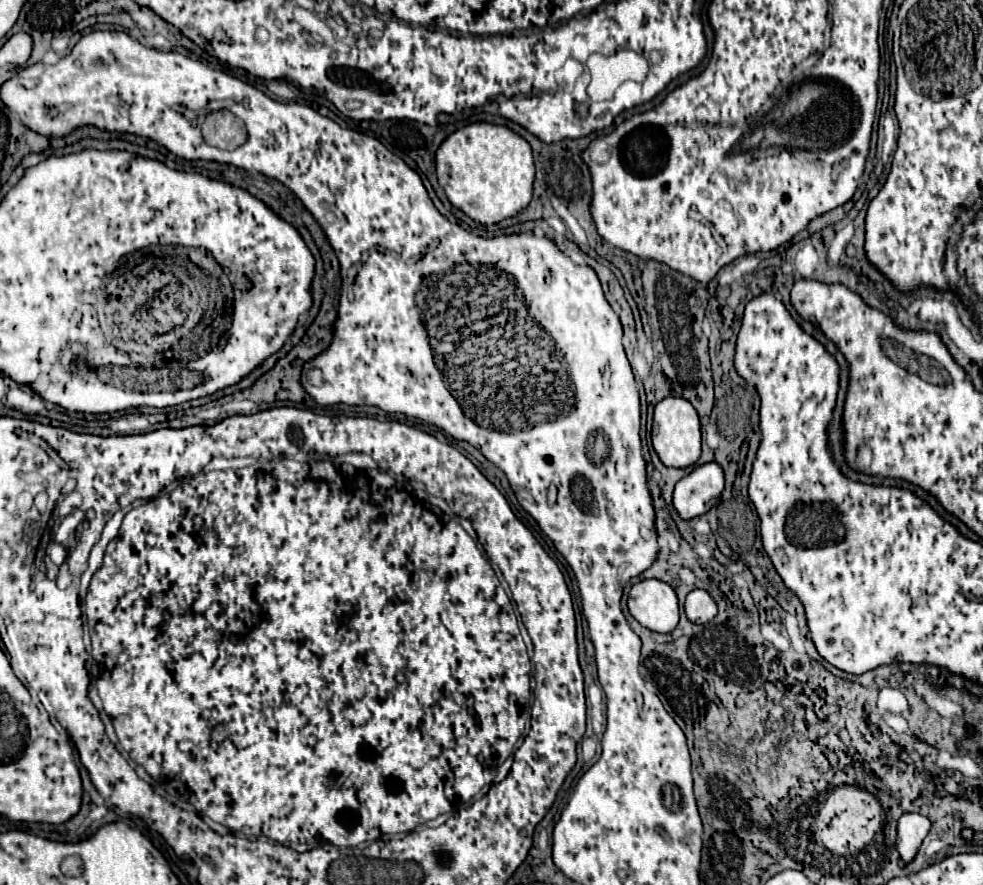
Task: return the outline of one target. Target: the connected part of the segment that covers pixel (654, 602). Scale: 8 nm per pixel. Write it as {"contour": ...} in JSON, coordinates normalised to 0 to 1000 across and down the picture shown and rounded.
{"contour":[[[656,654],[644,661],[638,686],[654,708],[666,715],[683,715],[691,704],[689,672],[683,661],[668,654]]]}

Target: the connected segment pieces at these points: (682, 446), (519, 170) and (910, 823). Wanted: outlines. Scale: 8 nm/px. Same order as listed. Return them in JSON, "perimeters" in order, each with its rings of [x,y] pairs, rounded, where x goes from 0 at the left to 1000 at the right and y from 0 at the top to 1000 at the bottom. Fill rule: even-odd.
{"perimeters":[[[[677,449],[666,458],[662,501],[677,528],[697,530],[709,523],[713,514],[713,482],[705,458],[693,449]]],[[[499,139],[475,141],[451,159],[443,184],[447,209],[459,232],[489,254],[504,254],[528,243],[542,223],[544,186],[540,166],[516,144]]],[[[919,919],[913,928],[910,959],[919,975],[927,975],[947,937],[947,928],[935,919]]]]}

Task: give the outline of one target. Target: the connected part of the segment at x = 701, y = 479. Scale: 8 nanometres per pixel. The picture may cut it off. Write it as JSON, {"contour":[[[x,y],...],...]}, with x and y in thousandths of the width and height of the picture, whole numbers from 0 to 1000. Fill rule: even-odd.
{"contour":[[[729,523],[707,528],[685,555],[685,573],[693,586],[703,589],[717,582],[736,555],[736,530]]]}

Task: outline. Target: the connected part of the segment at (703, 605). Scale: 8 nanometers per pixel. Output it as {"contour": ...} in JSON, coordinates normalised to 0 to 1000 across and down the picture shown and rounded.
{"contour":[[[715,666],[703,668],[699,672],[695,686],[697,686],[697,697],[703,704],[719,704],[729,693],[729,684],[727,684],[725,675],[719,668],[715,668]]]}

